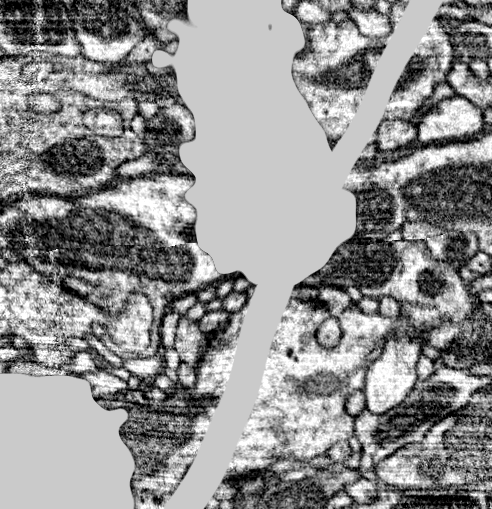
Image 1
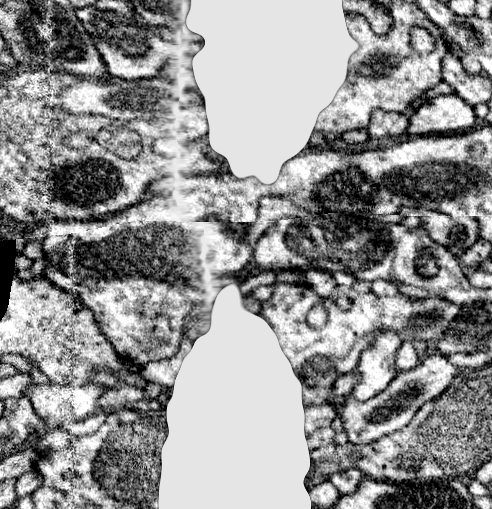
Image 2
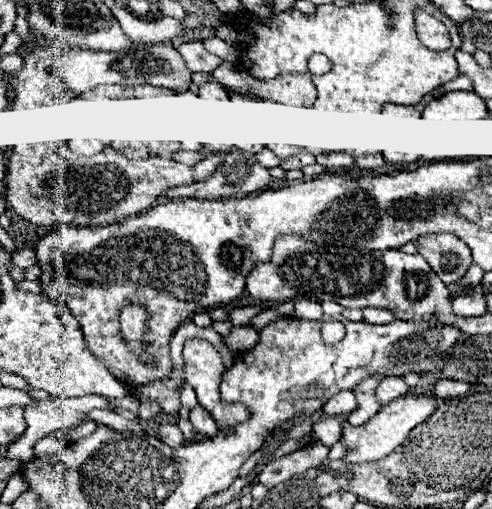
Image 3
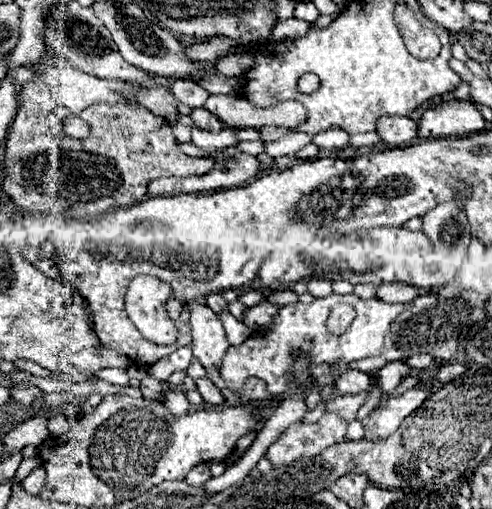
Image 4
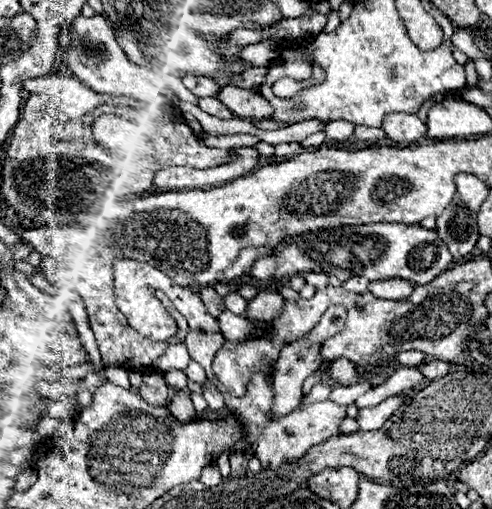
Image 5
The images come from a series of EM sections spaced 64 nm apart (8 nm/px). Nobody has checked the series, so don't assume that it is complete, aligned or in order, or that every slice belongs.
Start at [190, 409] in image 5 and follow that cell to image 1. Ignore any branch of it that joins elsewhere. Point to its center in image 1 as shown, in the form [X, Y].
[154, 394]

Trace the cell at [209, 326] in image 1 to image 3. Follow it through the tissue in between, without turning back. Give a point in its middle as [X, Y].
[239, 341]

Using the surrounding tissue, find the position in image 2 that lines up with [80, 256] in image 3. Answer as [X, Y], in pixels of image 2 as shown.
[91, 248]

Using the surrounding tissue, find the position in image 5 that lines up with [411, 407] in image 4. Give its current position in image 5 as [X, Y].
[405, 401]

